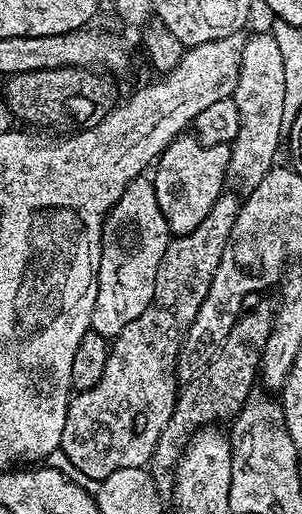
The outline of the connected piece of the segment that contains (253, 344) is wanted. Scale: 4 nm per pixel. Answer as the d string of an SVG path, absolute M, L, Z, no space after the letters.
M262 301L254 310L243 312L238 322L228 331L228 339L224 339L213 359L191 381L181 386L180 392L174 402L174 414L164 427L160 439L156 443L156 451L152 462L154 481L161 494L166 495L172 489L171 470L182 456L182 450L187 441L199 429L211 423L222 423L233 418L235 413L241 411L247 398L256 387L256 378L260 373L262 364L262 348L268 343L268 335L272 331L274 322L274 309L266 301Z

